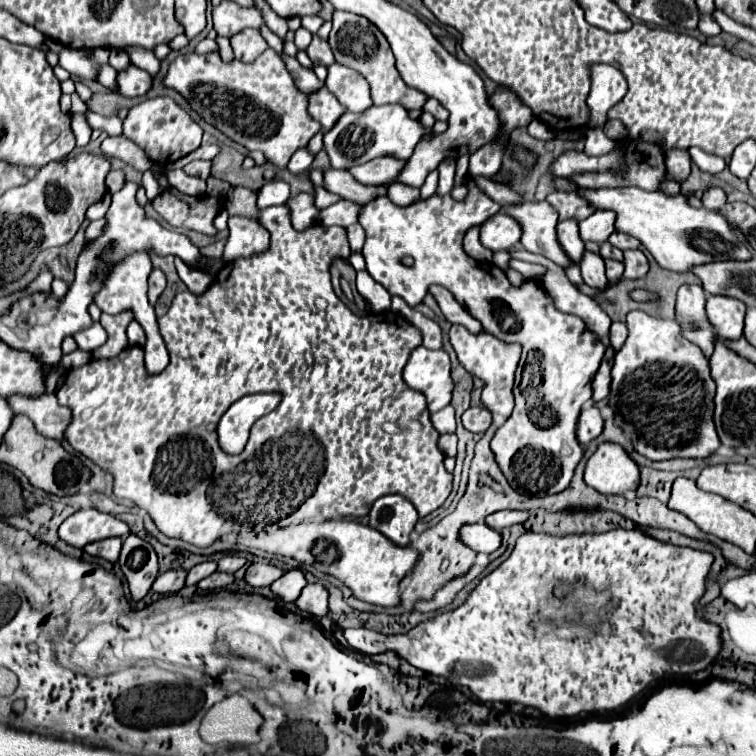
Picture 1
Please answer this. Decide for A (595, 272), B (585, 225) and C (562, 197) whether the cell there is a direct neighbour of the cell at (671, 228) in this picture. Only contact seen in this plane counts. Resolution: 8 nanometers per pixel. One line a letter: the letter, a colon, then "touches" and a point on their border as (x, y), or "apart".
A: apart
B: touches (613, 212)
C: touches (587, 200)

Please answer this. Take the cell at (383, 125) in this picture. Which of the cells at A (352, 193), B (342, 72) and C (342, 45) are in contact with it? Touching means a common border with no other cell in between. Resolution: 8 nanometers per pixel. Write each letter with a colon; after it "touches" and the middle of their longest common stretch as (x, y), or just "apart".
A: touches (338, 168)
B: touches (361, 111)
C: touches (392, 103)

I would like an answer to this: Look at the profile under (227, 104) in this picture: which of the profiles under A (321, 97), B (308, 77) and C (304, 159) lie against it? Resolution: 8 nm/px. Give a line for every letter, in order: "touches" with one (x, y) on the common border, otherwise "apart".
A: touches (311, 115)
B: touches (292, 76)
C: touches (293, 153)

